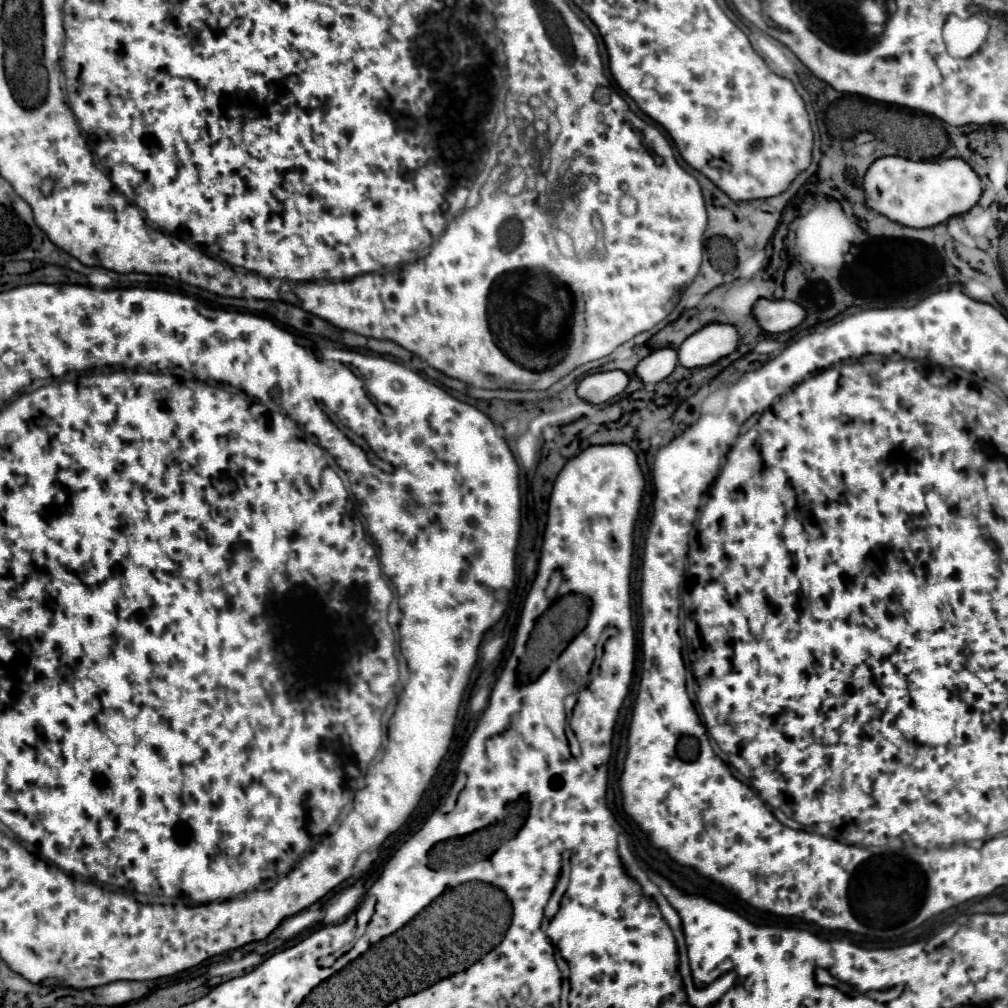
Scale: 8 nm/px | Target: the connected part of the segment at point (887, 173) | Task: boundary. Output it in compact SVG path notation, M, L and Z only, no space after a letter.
M882 156L864 174L866 206L910 228L936 226L952 216L964 214L978 202L980 194L982 194L980 178L960 158L914 162L910 158L900 156Z

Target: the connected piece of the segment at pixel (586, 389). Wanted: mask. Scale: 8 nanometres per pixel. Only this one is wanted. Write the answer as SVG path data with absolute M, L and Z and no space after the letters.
M612 370L612 372L596 372L588 374L580 380L576 394L578 398L590 402L590 404L604 404L610 398L618 396L630 382L630 376L624 374L622 370Z

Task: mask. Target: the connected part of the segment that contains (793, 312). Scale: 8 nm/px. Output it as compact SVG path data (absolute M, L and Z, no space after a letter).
M760 298L754 308L752 316L758 326L768 334L780 334L796 328L804 318L806 312L800 304L792 300L764 300Z

